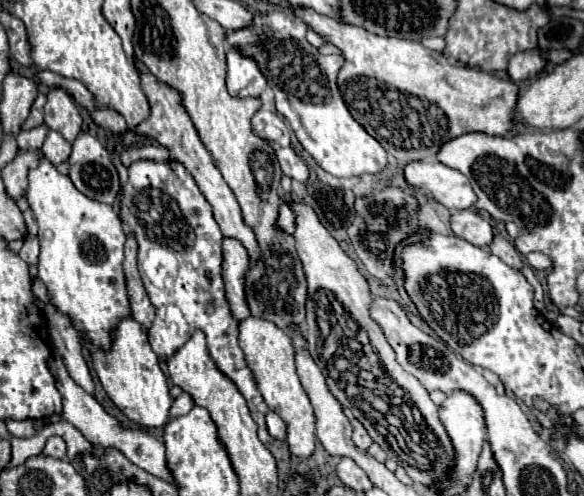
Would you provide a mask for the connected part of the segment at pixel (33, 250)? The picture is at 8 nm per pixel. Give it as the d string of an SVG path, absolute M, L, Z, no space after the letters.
M26 238L26 240L24 240L24 246L22 246L22 250L20 250L20 258L22 258L26 264L36 264L36 262L38 262L38 254L40 254L38 240L36 240L36 238Z

